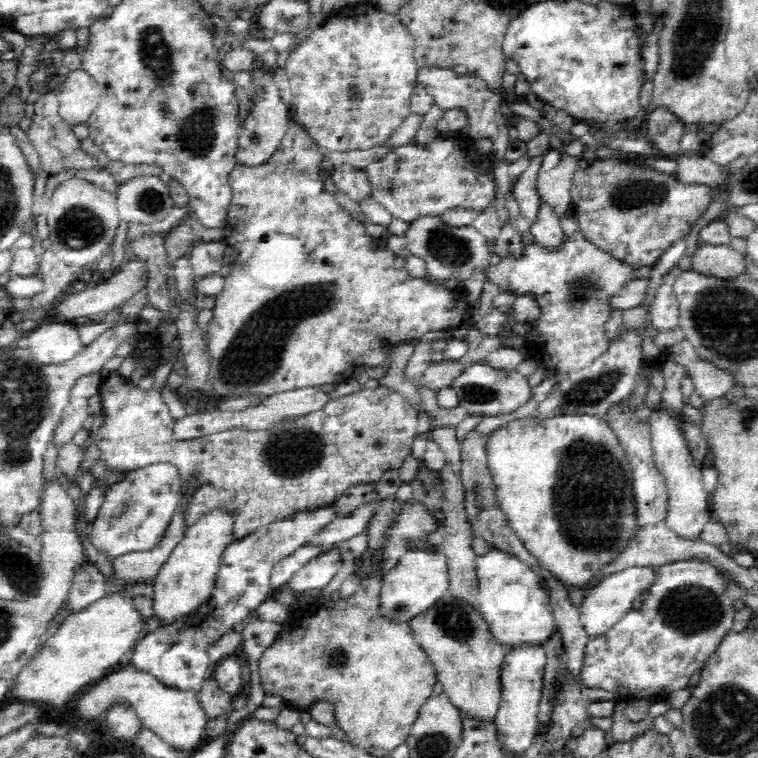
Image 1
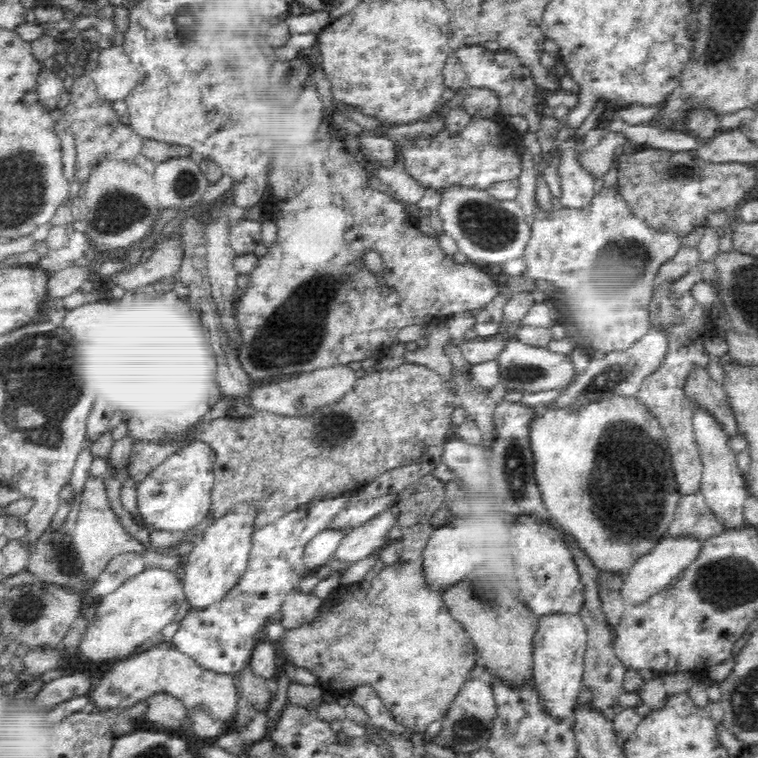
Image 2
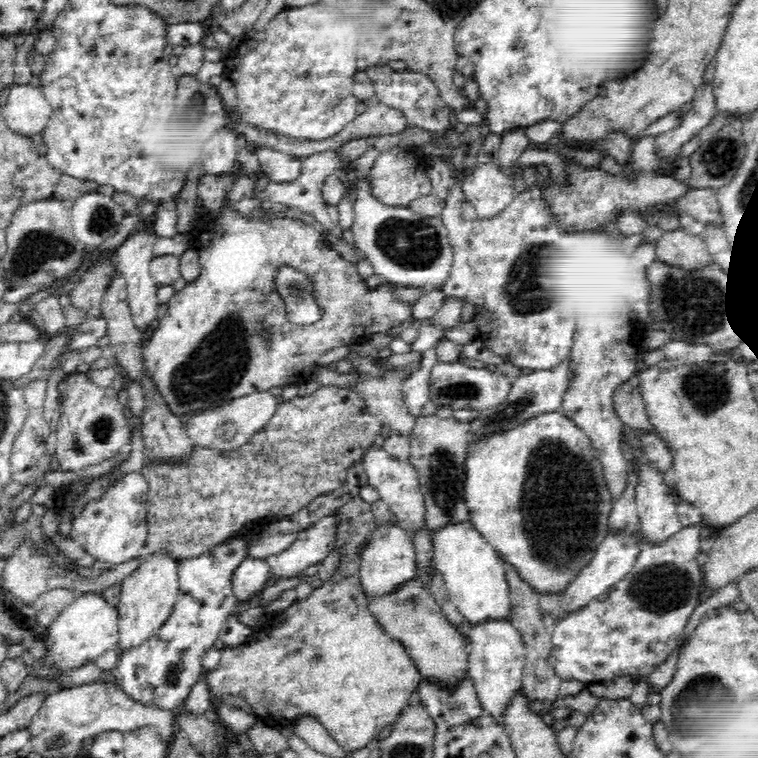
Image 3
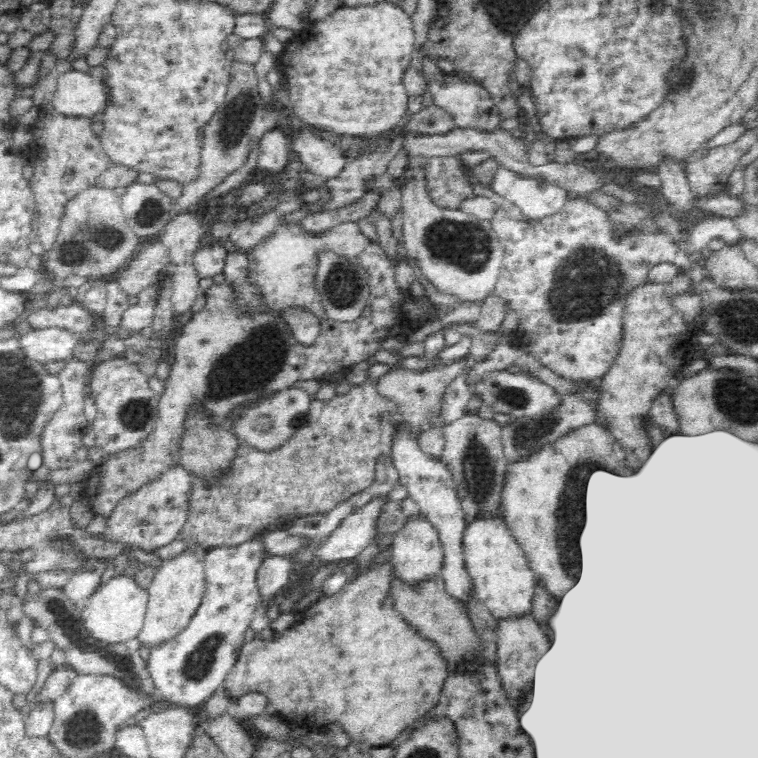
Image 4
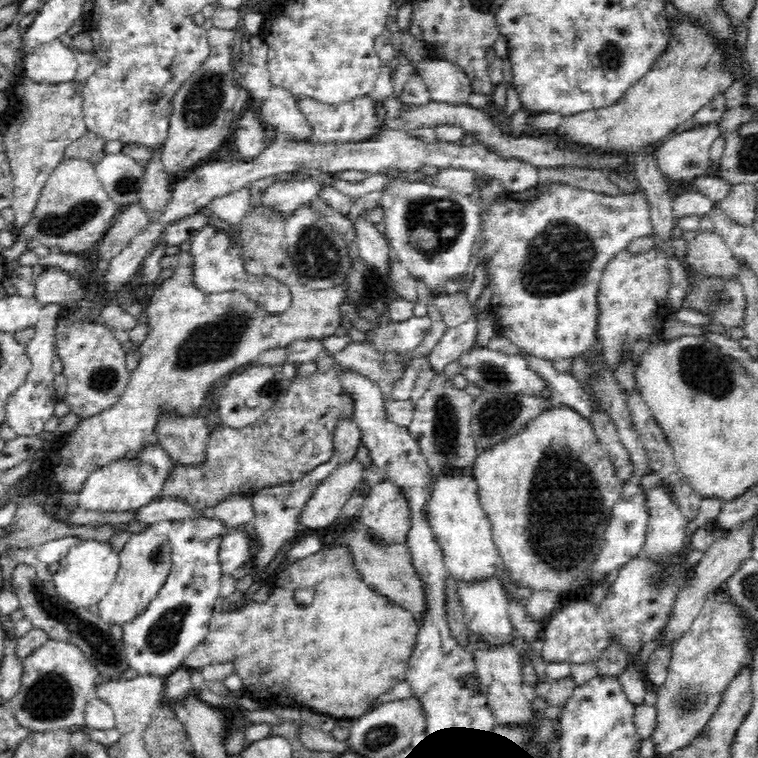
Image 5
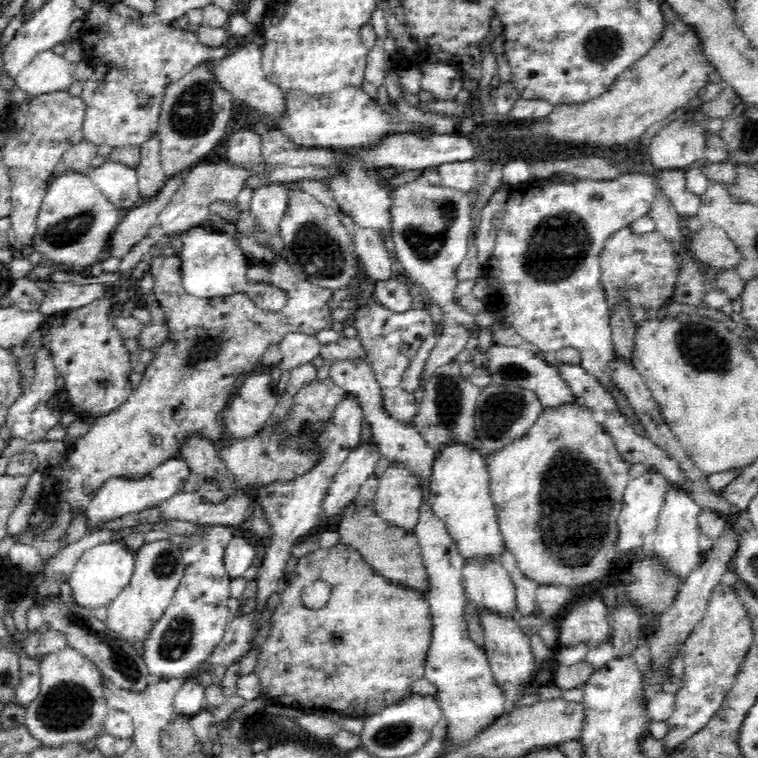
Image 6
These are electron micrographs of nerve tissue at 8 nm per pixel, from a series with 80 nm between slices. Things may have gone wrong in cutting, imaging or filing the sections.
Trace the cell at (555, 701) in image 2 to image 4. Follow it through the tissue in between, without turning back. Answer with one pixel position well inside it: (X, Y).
(523, 650)

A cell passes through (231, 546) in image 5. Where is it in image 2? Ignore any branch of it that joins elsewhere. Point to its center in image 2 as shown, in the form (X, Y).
(319, 551)

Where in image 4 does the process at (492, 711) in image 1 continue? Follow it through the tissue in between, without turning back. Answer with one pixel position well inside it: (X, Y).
(442, 618)

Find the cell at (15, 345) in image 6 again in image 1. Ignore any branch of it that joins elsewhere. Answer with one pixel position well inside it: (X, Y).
(52, 344)

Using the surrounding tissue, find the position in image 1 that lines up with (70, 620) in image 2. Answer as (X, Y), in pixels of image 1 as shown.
(33, 641)

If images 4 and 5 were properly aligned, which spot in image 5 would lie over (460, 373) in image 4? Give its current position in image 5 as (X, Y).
(431, 347)

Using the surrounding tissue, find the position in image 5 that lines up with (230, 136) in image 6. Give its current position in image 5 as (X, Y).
(236, 135)

